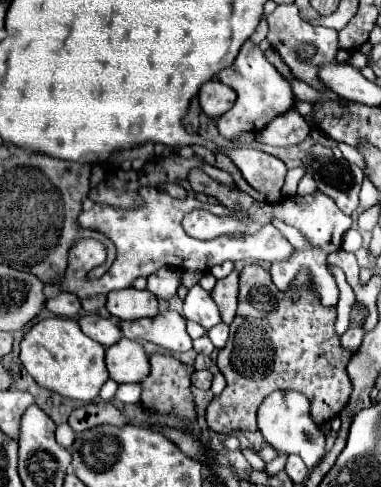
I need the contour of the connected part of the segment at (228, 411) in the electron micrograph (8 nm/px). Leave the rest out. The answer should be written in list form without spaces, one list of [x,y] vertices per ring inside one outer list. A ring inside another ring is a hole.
[[[249,264],[241,270],[239,276],[239,306],[237,316],[231,322],[229,342],[223,350],[219,350],[217,366],[223,372],[227,380],[227,388],[211,400],[207,406],[207,424],[211,430],[221,434],[231,434],[235,430],[257,430],[257,408],[265,400],[267,394],[273,390],[297,390],[305,394],[311,402],[311,418],[317,424],[325,424],[331,418],[339,416],[339,412],[349,402],[351,394],[351,382],[345,372],[345,366],[351,358],[347,350],[339,344],[339,338],[335,336],[333,324],[335,324],[335,308],[325,308],[319,304],[319,300],[307,290],[305,274],[301,272],[297,276],[297,282],[293,282],[293,290],[281,294],[277,286],[271,282],[269,272],[259,264]]]

